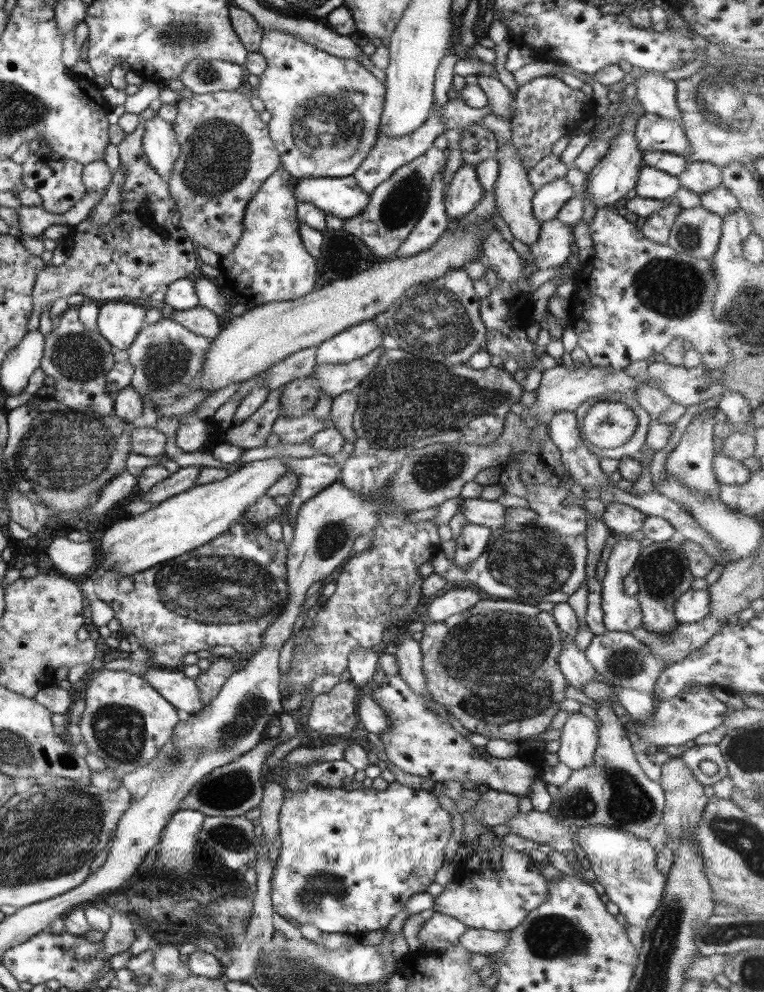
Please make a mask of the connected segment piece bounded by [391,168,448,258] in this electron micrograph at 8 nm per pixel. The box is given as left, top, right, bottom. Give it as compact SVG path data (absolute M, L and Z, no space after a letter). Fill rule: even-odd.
M441 169L429 183L428 199L415 226L407 233L405 240L395 249L392 258L415 256L431 248L444 233L447 215L444 211L444 184Z

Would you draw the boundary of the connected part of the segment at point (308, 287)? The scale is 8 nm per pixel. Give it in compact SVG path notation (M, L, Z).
M280 166L268 180L262 182L255 194L248 198L243 209L239 241L231 247L231 250L225 256L219 258L218 270L225 279L222 289L229 287L235 298L243 297L252 306L271 302L293 301L314 291L315 272L317 272L315 271L316 259L304 249L300 241L297 228L299 222L296 217L297 202L292 197L291 184L287 180L289 180L289 175Z

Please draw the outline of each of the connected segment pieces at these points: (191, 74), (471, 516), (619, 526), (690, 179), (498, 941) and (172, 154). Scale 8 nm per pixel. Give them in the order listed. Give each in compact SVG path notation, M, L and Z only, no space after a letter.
M189 59L179 74L179 82L192 94L235 91L243 80L243 70L224 60Z
M476 497L459 501L456 513L466 518L469 524L484 526L492 530L507 524L503 518L504 508L496 500Z
M617 502L604 508L601 520L611 533L628 535L630 532L640 530L645 517L642 512Z
M688 161L676 176L680 186L691 190L697 196L721 182L721 169L708 162Z
M465 929L456 940L470 954L483 954L489 956L501 950L506 945L506 932L499 930L493 932L485 929Z
M148 113L145 116L141 144L149 166L167 179L172 162L179 154L174 130L159 115Z

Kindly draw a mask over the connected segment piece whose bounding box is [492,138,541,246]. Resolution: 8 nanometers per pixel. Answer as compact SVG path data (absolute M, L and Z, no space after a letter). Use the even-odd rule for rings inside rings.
M510 138L508 143L503 143L500 147L498 146L496 161L498 164L498 173L492 186L496 212L506 222L513 238L520 240L528 246L528 244L536 241L541 222L537 222L536 218L532 216L530 200L534 195L534 190L527 180L527 170L521 164L516 148L510 141Z

